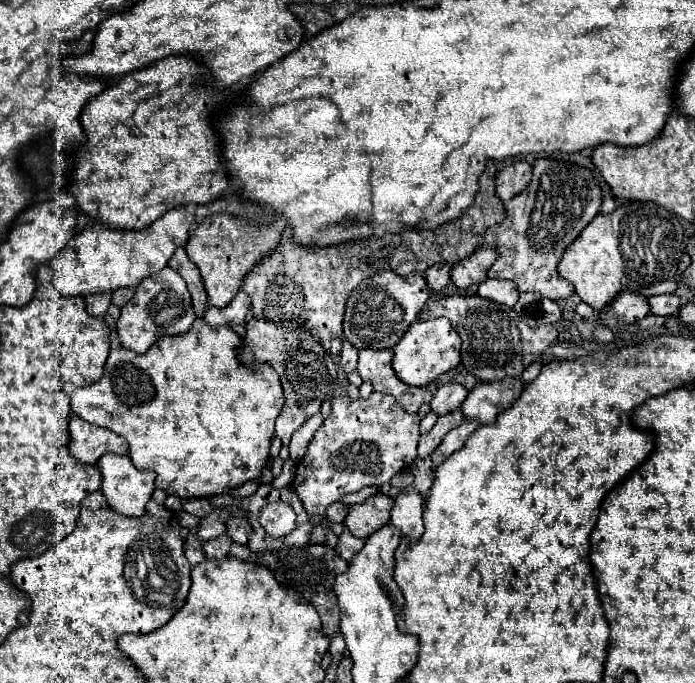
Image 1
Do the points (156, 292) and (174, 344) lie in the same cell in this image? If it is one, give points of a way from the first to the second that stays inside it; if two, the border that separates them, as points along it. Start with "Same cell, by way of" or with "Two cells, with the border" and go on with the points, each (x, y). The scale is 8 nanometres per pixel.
Two cells, with the border (121, 344), (123, 347), (135, 351), (135, 353), (145, 354), (157, 342), (158, 338), (187, 332), (196, 321), (196, 318)

